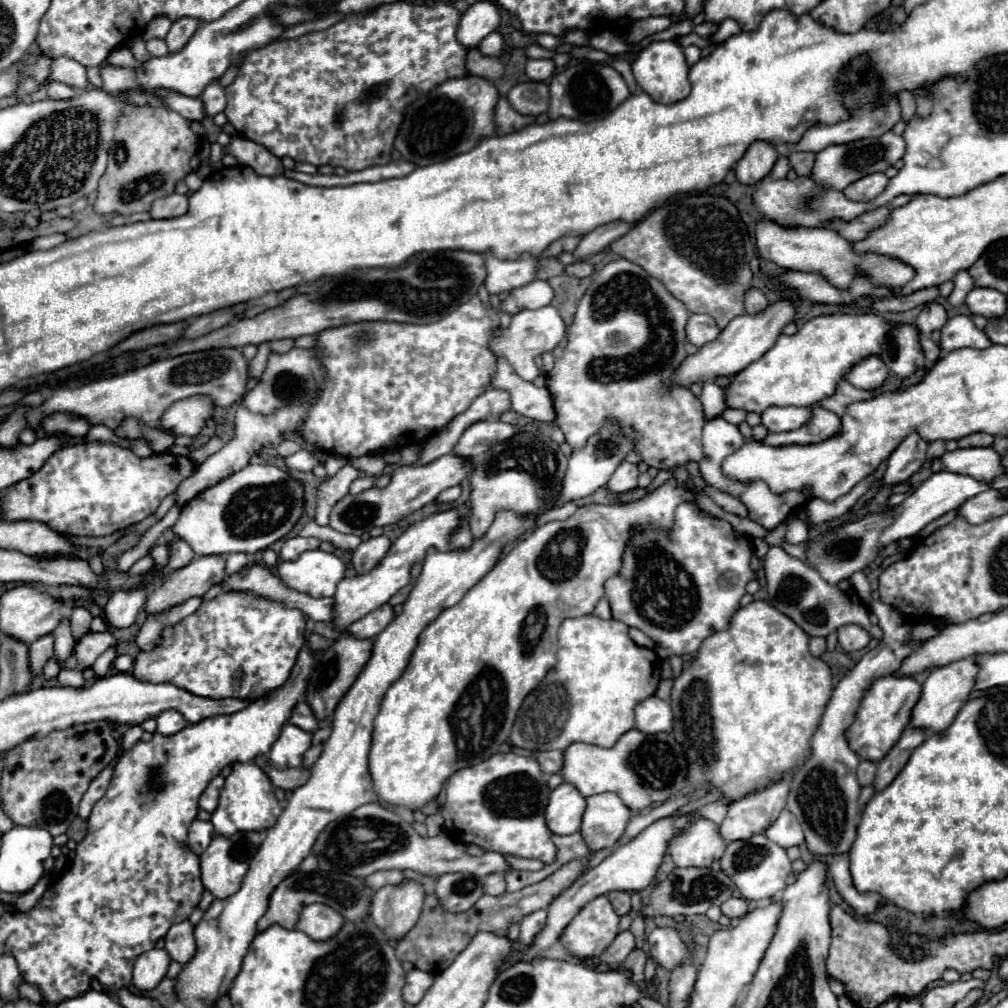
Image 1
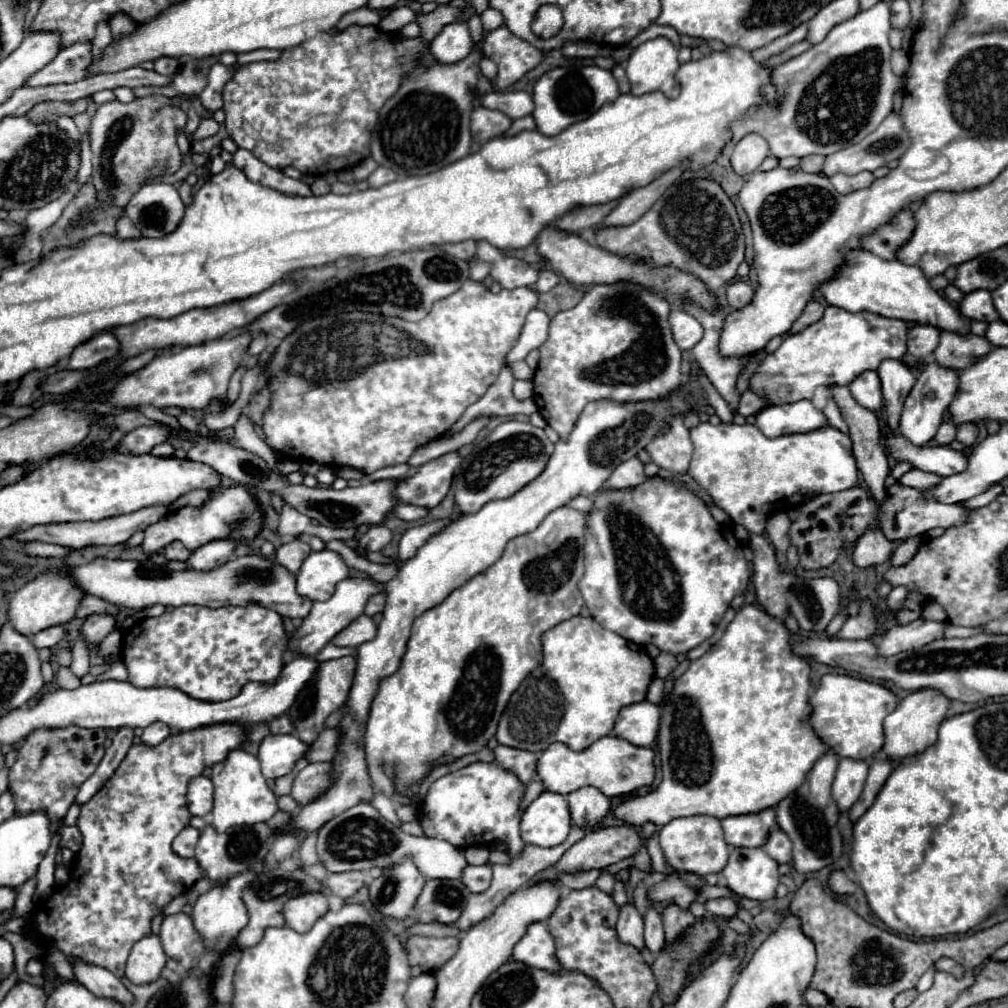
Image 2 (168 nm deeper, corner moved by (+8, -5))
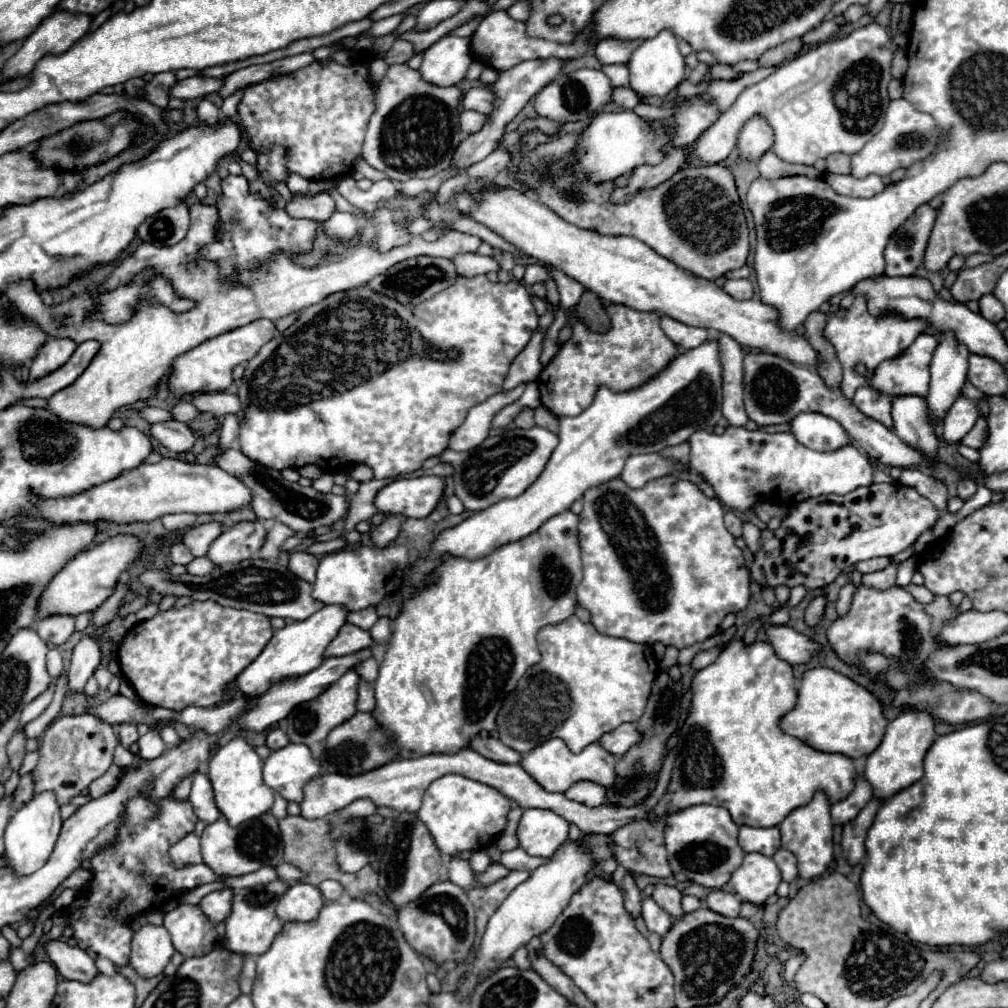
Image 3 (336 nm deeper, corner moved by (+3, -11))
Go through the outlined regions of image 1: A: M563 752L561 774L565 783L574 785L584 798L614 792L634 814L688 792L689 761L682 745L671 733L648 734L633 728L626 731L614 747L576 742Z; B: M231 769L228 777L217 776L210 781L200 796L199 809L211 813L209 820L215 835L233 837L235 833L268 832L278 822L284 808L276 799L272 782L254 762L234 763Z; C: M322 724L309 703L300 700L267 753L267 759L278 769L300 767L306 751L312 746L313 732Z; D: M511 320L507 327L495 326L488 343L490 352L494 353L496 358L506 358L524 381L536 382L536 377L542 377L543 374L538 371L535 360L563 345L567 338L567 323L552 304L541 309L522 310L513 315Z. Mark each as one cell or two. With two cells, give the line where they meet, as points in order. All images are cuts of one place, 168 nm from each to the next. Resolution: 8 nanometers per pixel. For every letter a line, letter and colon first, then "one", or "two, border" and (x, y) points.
A: one
B: two, border (225, 778), (217, 805), (212, 813)
C: two, border (289, 722), (292, 722), (299, 728), (312, 732)
D: one

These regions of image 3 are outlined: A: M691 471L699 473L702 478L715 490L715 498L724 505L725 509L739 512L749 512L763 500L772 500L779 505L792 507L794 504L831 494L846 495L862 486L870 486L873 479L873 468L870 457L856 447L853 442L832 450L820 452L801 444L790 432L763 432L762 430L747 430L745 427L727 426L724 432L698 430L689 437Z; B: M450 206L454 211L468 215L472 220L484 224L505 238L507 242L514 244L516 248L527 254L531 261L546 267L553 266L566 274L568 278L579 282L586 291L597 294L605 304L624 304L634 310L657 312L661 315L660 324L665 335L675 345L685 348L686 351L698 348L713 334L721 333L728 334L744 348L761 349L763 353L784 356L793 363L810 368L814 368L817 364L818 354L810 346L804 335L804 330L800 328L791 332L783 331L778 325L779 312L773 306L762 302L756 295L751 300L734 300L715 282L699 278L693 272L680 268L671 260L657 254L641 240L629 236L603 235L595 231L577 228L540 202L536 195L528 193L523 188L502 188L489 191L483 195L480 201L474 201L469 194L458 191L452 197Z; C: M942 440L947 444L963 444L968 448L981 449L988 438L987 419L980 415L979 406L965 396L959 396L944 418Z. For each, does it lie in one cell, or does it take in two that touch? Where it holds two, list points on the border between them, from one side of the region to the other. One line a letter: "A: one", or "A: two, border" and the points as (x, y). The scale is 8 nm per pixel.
A: one
B: two, border (661, 316), (668, 315), (689, 325), (704, 327), (712, 334)
C: two, border (980, 415), (961, 438), (960, 443)

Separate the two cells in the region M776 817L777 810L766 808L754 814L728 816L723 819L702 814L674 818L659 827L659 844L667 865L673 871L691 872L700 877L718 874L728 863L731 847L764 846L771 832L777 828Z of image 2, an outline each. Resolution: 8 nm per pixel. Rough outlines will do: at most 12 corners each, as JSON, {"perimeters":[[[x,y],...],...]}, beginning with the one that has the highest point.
{"perimeters":[[[777,810],[723,818],[731,847],[762,847]],[[674,818],[659,827],[673,871],[721,873],[731,846],[721,819]]]}

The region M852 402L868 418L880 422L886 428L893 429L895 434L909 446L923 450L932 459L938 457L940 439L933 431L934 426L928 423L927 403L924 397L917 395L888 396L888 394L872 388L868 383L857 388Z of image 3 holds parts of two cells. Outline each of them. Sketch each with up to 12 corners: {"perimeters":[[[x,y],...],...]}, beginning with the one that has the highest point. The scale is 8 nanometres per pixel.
{"perimeters":[[[868,384],[852,402],[865,416],[893,429],[892,396]],[[917,395],[892,396],[893,431],[938,457],[940,439]]]}

